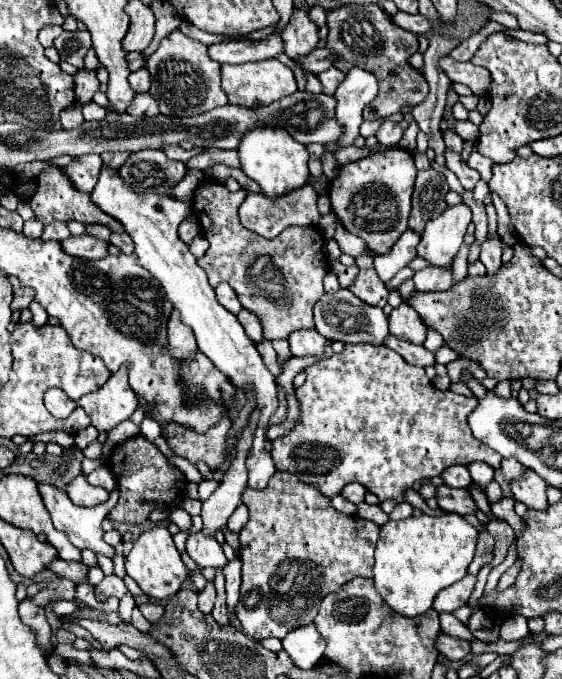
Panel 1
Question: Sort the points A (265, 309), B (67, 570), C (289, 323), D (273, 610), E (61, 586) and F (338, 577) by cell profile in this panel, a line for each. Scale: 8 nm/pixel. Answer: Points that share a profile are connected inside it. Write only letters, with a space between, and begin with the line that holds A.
A C
B
D F
E

